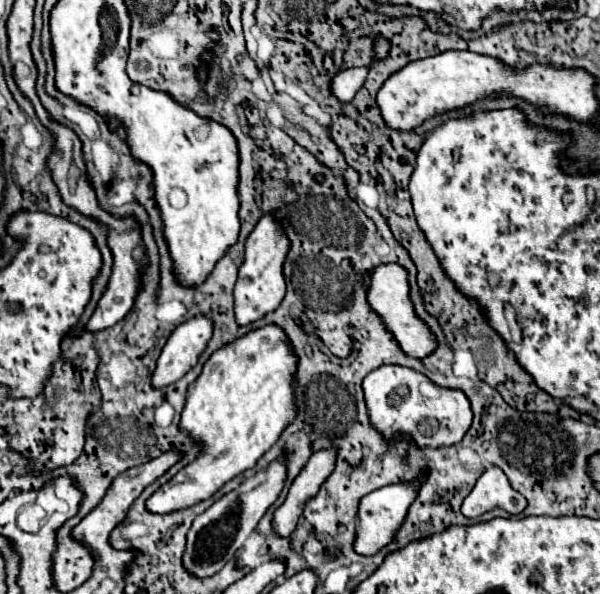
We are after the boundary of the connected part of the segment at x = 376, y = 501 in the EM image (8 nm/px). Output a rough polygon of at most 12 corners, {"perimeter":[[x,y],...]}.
{"perimeter":[[424,479],[386,485],[360,501],[354,549],[394,541]]}

